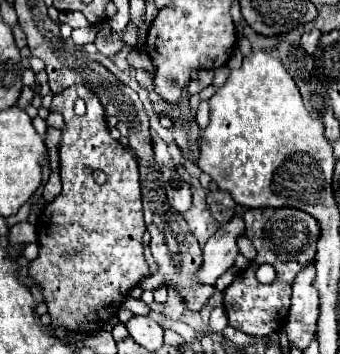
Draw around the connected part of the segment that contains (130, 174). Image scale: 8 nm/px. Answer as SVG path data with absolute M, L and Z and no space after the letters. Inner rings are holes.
M71 85L53 97L49 113L61 113L65 119L65 127L61 129L61 145L59 145L59 173L63 191L51 203L43 207L37 217L37 235L39 235L39 257L29 261L29 275L41 287L43 299L47 303L51 325L63 327L69 333L87 333L93 335L105 327L105 323L117 315L127 293L139 285L149 273L149 265L143 255L143 209L141 209L141 189L139 189L139 171L133 153L125 151L119 141L109 135L109 127L105 123L105 109L99 99L83 85ZM81 97L87 103L87 113L83 117L75 115L73 103ZM93 169L101 169L107 175L103 185L93 181ZM75 249L79 251L73 259L65 259L63 251Z

